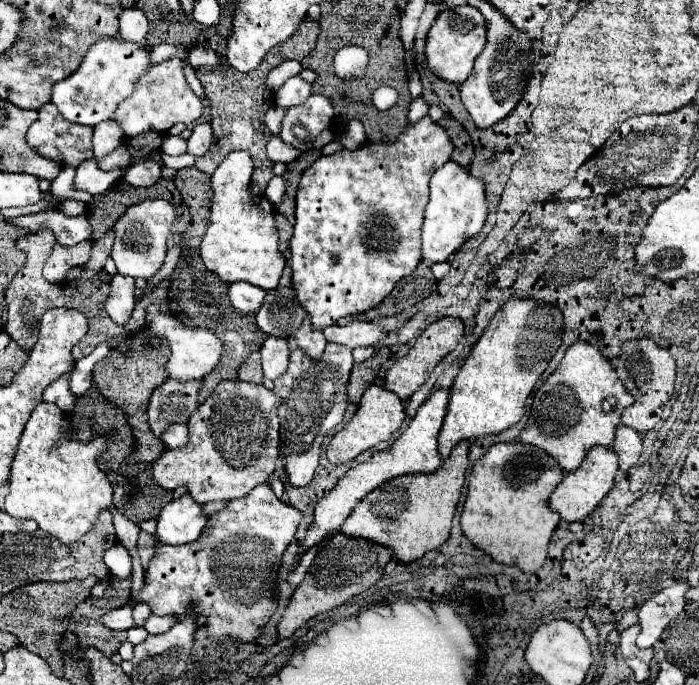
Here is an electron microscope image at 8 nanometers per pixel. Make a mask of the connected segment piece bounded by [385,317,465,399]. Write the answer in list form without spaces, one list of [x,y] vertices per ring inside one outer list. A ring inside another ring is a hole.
[[[443,317],[435,323],[431,323],[423,333],[421,337],[415,341],[413,349],[409,349],[409,353],[405,357],[401,357],[385,375],[385,389],[393,391],[399,399],[409,399],[431,375],[431,371],[435,369],[435,365],[449,353],[457,347],[457,343],[461,341],[463,337],[463,329],[465,325],[459,321],[459,319],[453,319],[453,317]]]

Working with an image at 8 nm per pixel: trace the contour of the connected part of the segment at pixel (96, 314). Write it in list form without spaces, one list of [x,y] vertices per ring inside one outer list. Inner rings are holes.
[[[47,229],[41,233],[33,233],[33,235],[25,235],[17,241],[17,247],[21,251],[25,251],[27,261],[23,265],[23,269],[13,277],[9,289],[7,289],[7,309],[9,309],[9,319],[7,319],[7,333],[9,337],[23,349],[23,351],[31,351],[35,341],[37,341],[37,333],[39,333],[39,321],[41,315],[47,309],[53,307],[71,307],[71,309],[79,309],[85,313],[85,317],[89,319],[89,333],[73,347],[73,359],[81,359],[87,353],[91,353],[93,347],[109,341],[113,349],[119,349],[121,353],[129,353],[129,345],[127,339],[129,335],[125,333],[123,327],[117,327],[109,315],[105,313],[105,299],[109,293],[109,283],[99,279],[100,264],[105,264],[108,254],[111,253],[113,242],[115,239],[114,230],[109,230],[102,238],[93,242],[89,261],[85,264],[85,269],[81,273],[81,277],[77,281],[69,281],[69,283],[61,283],[61,285],[51,285],[45,281],[41,269],[43,263],[47,261],[47,257],[51,255],[51,247],[55,245],[57,239],[53,239],[53,233],[49,233]],[[51,235],[51,241],[49,241]]]

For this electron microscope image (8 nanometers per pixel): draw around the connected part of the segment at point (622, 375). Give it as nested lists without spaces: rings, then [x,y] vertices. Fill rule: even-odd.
[[[651,339],[627,341],[621,347],[621,355],[615,359],[615,371],[625,389],[635,397],[635,403],[623,411],[621,421],[639,433],[651,431],[659,423],[661,411],[675,391],[675,359]]]

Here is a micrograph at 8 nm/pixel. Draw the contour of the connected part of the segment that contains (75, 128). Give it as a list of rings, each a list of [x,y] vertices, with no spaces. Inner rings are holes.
[[[45,103],[41,109],[39,109],[39,119],[29,127],[27,131],[27,139],[29,139],[29,145],[41,153],[43,157],[49,157],[53,159],[55,163],[67,167],[77,167],[81,165],[85,159],[91,159],[93,157],[93,145],[91,145],[91,137],[93,137],[93,127],[85,127],[85,125],[77,125],[77,123],[71,123],[71,121],[65,121],[57,107],[53,103]]]

